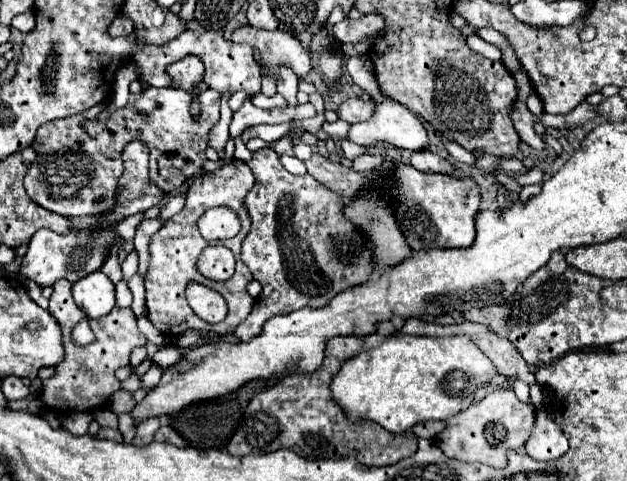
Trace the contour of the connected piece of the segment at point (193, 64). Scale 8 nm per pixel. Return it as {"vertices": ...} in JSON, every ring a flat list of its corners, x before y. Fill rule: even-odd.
{"vertices":[[189,55,187,59,181,59,181,61,167,67,167,75,171,75,173,87,181,87,189,95,193,95,191,115,195,119,199,119,199,111,201,111,201,105,197,101,197,97,199,97,197,85,199,85,199,81,203,81,203,73,205,73,205,67,199,61,199,57,195,57,195,55]]}

